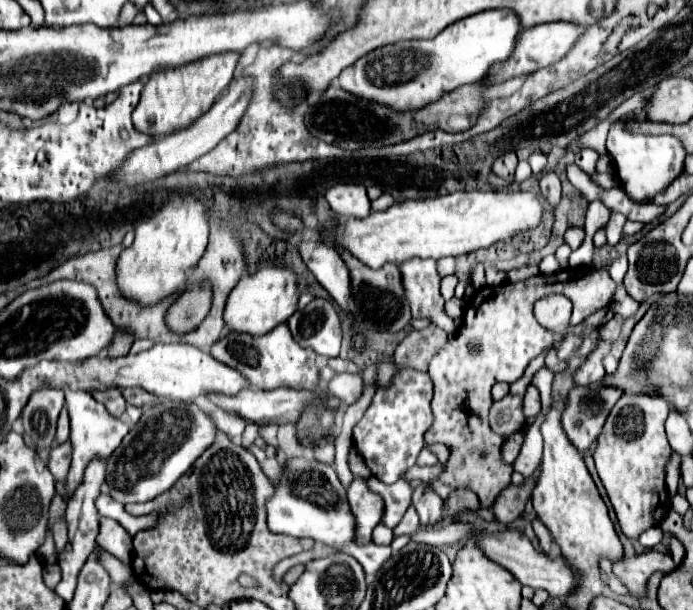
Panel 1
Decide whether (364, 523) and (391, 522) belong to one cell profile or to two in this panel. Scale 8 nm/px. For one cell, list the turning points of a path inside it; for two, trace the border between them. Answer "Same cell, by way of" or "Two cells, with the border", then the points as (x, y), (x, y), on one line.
Two cells, with the border (364, 479), (367, 488), (369, 488), (371, 492), (374, 492), (375, 494), (378, 494), (381, 498), (383, 498), (384, 512), (381, 523)

